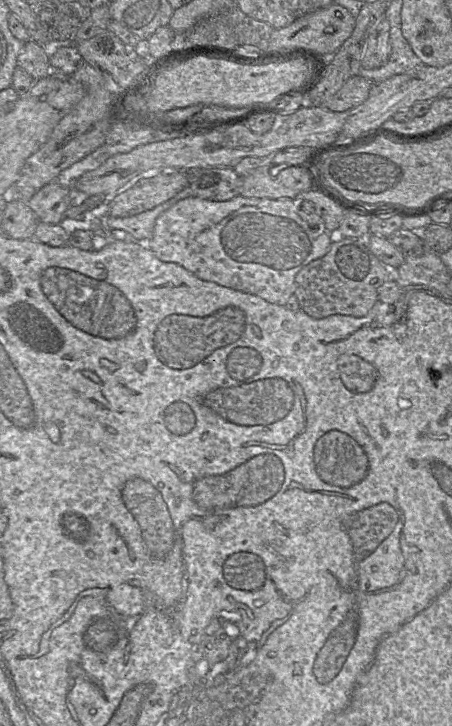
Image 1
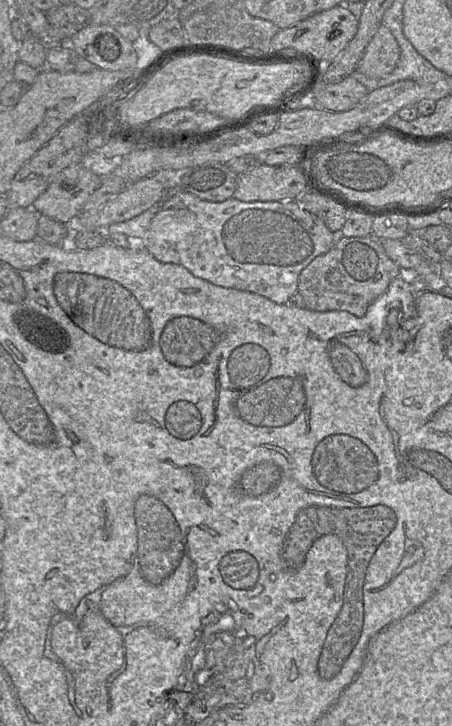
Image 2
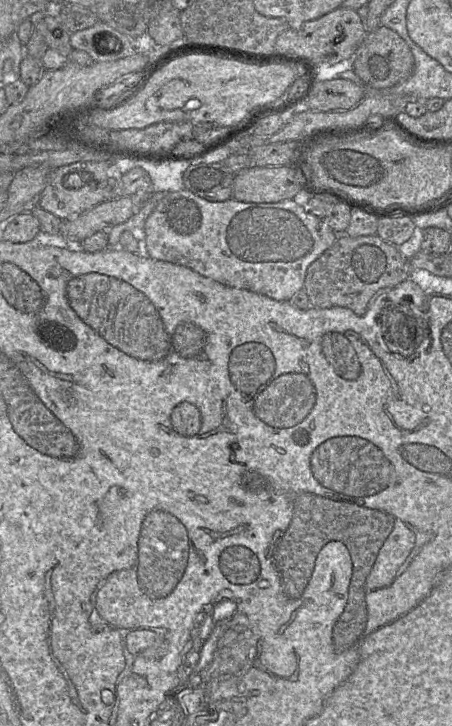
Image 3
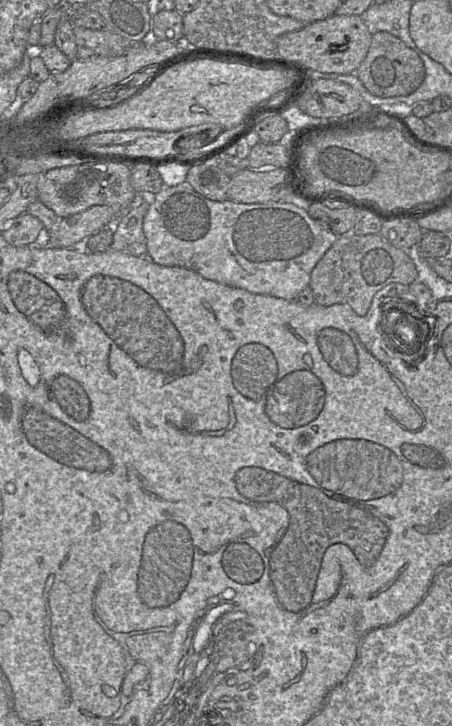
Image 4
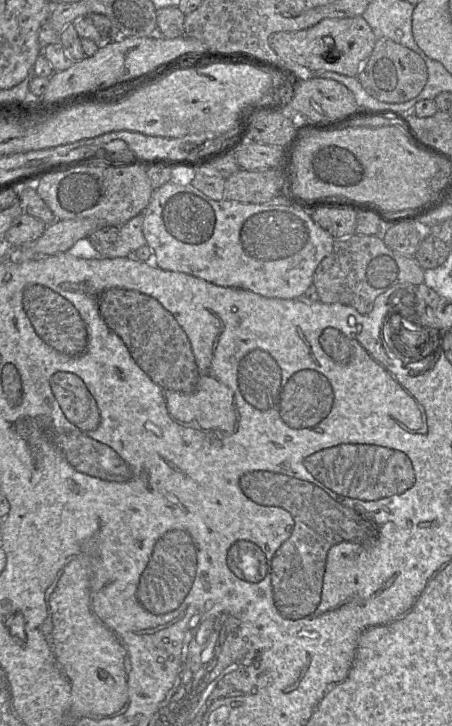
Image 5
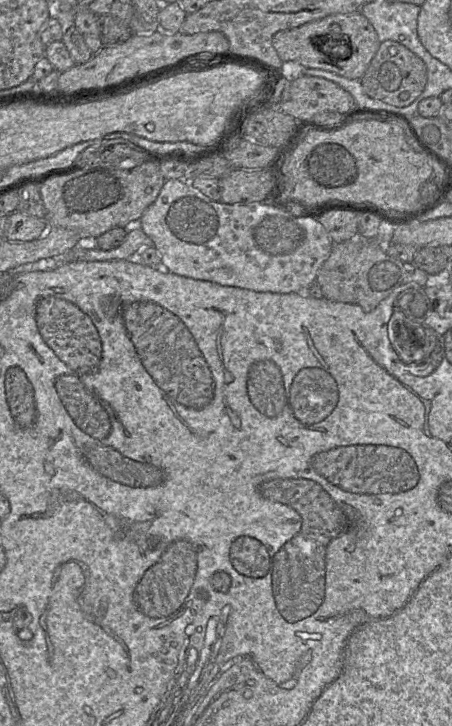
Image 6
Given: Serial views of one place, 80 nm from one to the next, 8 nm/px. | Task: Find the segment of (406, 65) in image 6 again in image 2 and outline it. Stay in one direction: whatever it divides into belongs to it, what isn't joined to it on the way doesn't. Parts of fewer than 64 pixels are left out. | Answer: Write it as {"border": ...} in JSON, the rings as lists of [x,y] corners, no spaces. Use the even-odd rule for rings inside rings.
{"border":[[[382,24],[368,44],[357,71],[370,78],[383,78],[395,69],[399,59],[399,44],[390,29]]]}

